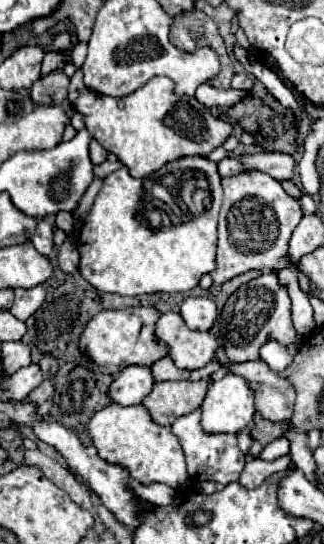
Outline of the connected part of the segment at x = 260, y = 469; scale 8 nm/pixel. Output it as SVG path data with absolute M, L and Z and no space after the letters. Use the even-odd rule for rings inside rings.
M284 455L276 461L262 461L262 459L248 459L238 483L246 489L254 489L258 487L266 477L270 477L272 473L280 473L286 471L290 467L290 457Z

